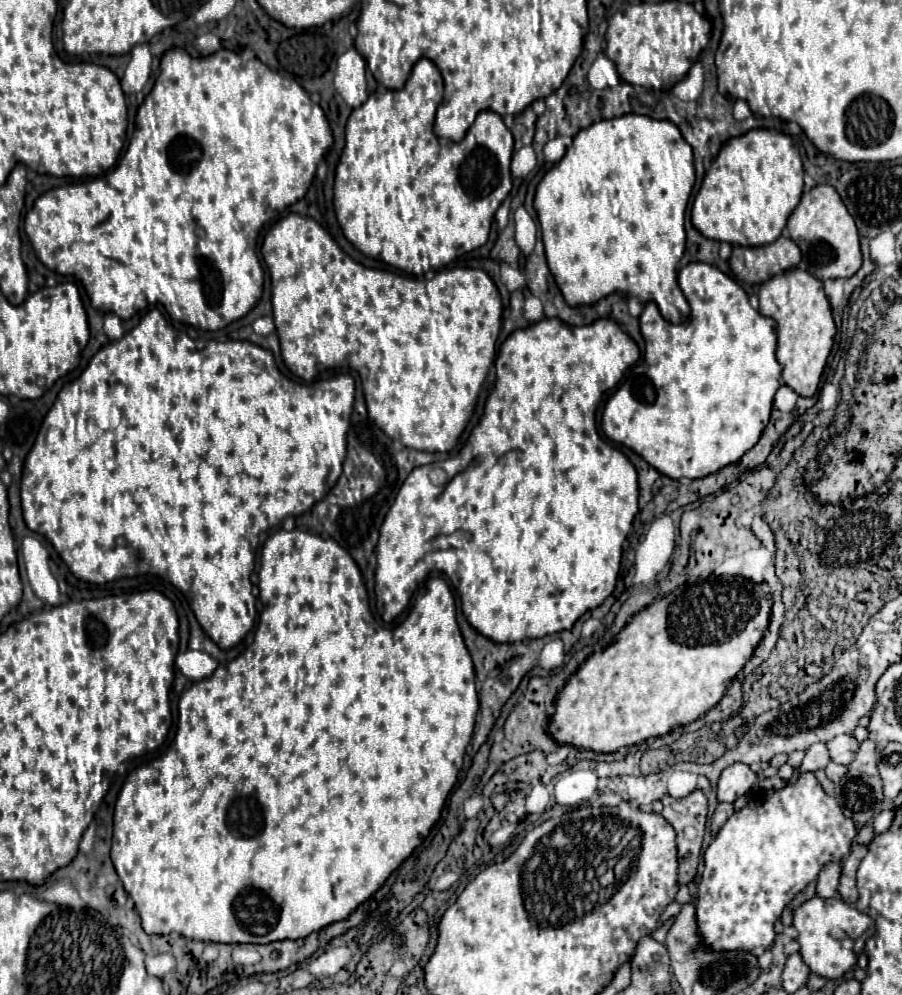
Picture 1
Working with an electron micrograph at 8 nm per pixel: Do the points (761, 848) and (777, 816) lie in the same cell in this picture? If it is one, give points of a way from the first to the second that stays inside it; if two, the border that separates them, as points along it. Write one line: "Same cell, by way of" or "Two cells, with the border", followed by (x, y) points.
Same cell, by way of (766, 833)

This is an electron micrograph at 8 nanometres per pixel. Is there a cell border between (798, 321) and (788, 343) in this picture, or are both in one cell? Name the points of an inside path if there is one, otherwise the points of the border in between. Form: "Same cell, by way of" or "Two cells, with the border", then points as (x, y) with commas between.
Same cell, by way of (795, 332)

